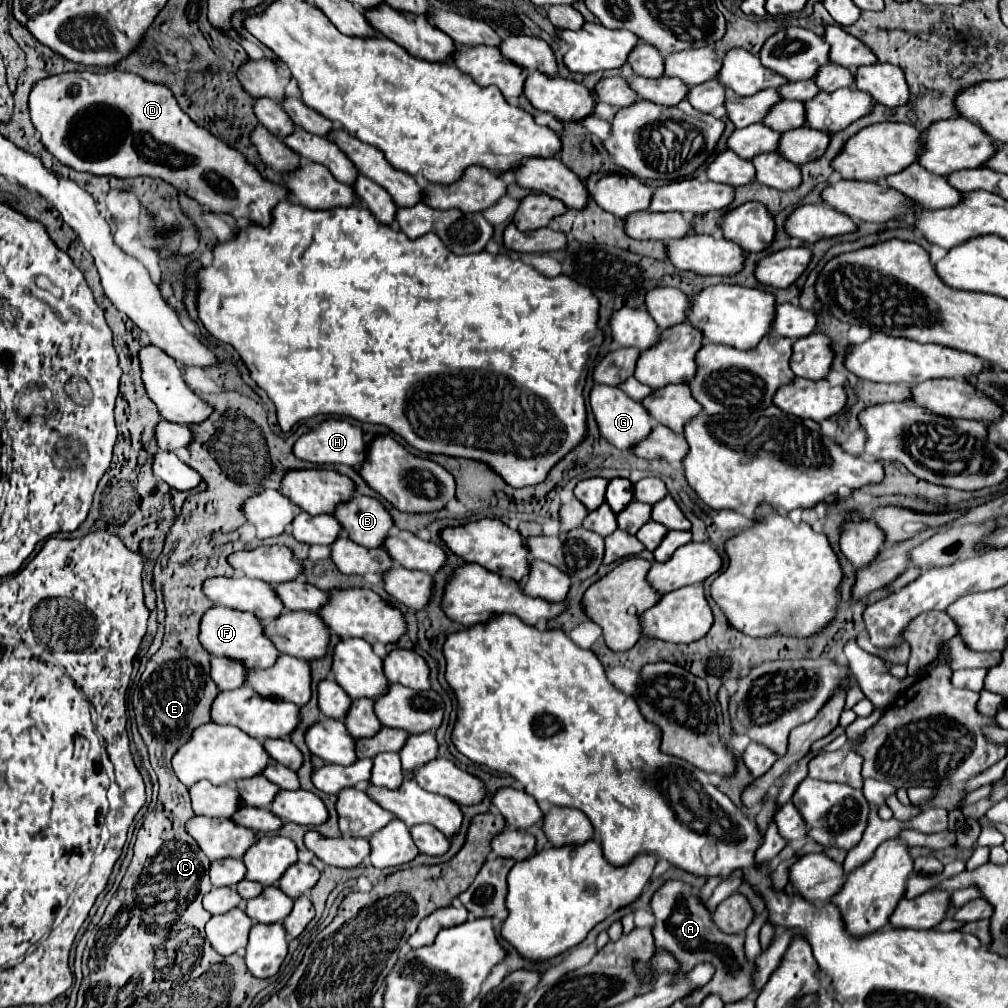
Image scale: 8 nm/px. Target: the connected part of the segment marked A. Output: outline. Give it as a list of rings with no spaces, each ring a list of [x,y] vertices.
[[[668,880],[664,886],[654,894],[652,898],[652,912],[654,912],[654,940],[658,950],[666,950],[672,954],[680,968],[678,974],[688,974],[694,966],[708,962],[716,968],[714,978],[700,988],[694,988],[686,998],[686,1006],[700,1006],[702,998],[716,994],[724,1004],[730,1002],[740,1002],[754,994],[754,974],[756,974],[756,964],[750,962],[744,954],[744,936],[732,936],[732,934],[722,934],[718,926],[712,922],[712,914],[706,910],[706,906],[698,900],[698,896],[692,894],[692,888],[684,882],[678,880]]]

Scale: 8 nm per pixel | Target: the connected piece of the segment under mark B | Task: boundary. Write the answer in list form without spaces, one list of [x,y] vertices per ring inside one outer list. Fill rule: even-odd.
[[[354,496],[346,506],[338,506],[336,518],[346,526],[350,540],[366,548],[384,548],[384,540],[394,528],[390,512],[370,496]]]

